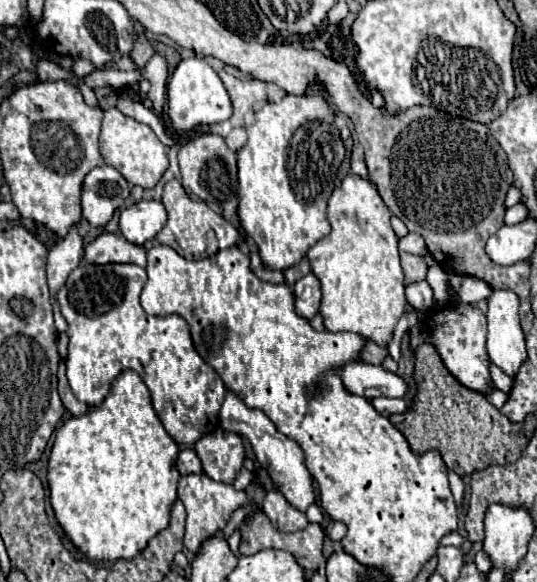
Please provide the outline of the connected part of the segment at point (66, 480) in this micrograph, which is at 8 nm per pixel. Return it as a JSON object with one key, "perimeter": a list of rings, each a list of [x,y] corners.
{"perimeter":[[[124,370],[114,380],[102,406],[90,408],[80,418],[72,416],[56,432],[48,458],[50,504],[56,522],[72,544],[90,560],[116,562],[122,558],[136,558],[150,538],[154,538],[170,522],[170,508],[176,502],[176,486],[180,478],[176,458],[178,446],[156,416],[146,384],[134,370]]]}

